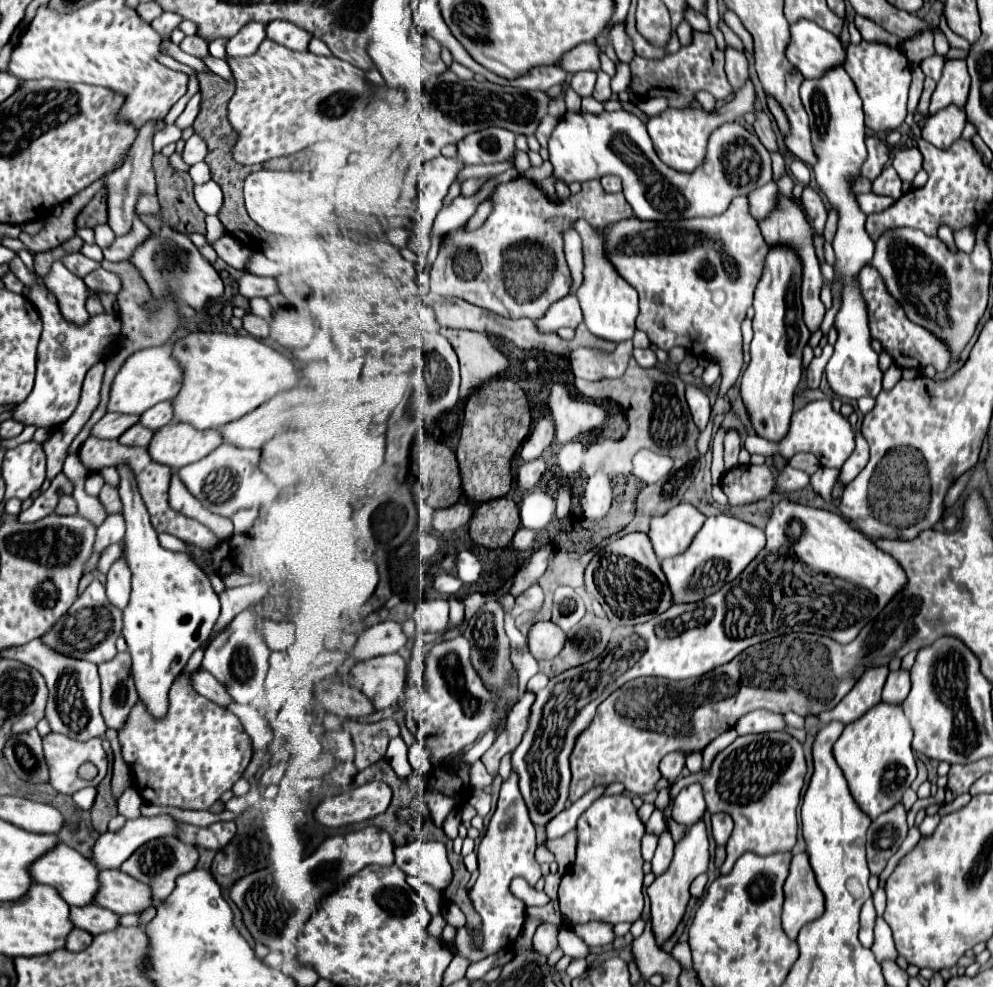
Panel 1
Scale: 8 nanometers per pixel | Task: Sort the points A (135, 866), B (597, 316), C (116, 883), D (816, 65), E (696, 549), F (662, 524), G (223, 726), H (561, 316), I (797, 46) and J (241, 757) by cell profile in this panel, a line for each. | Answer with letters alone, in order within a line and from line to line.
A
B
C
D I
E
F
G J
H

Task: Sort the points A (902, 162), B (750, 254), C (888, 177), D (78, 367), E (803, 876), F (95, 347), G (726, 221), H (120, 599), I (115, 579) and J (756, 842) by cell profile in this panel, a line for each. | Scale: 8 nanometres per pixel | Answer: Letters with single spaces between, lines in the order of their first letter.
A
B G
C
D F
E
H I
J

